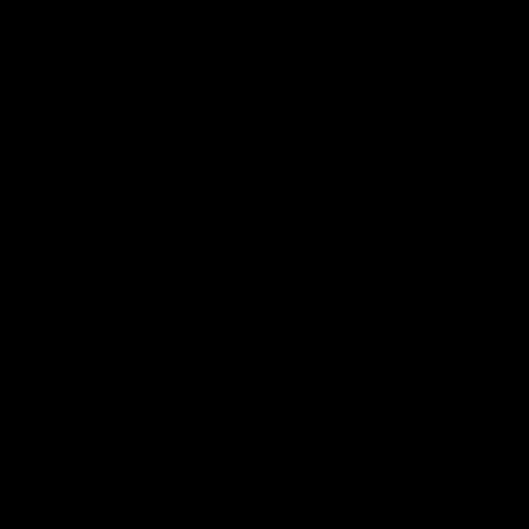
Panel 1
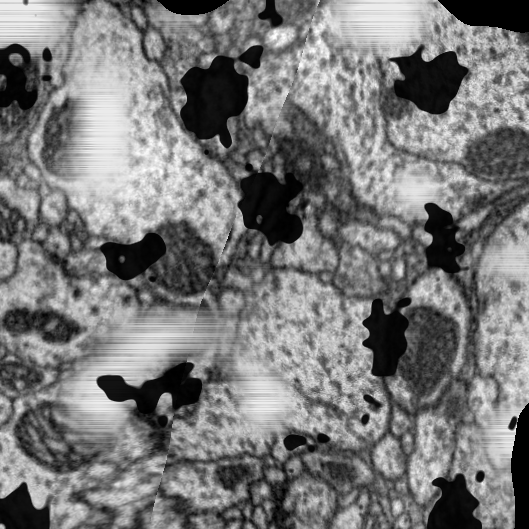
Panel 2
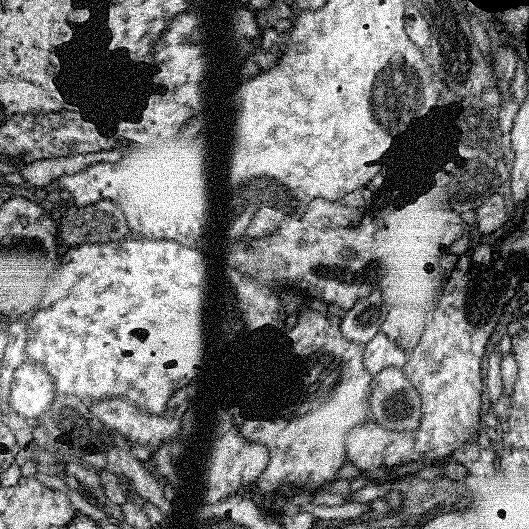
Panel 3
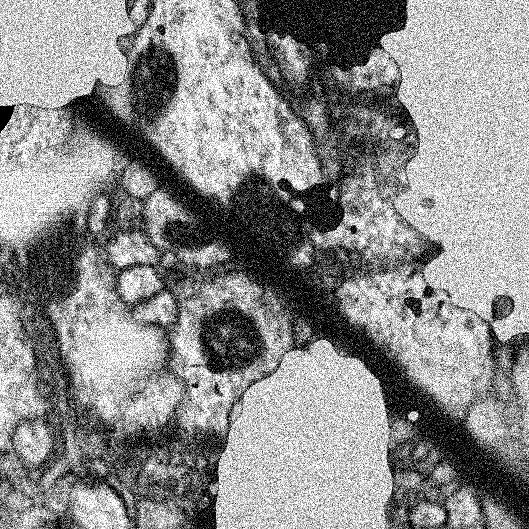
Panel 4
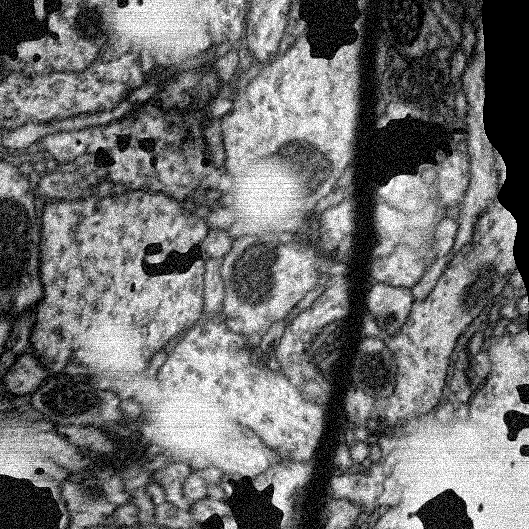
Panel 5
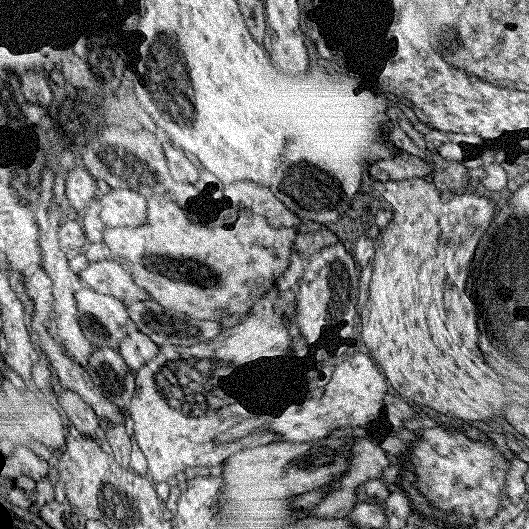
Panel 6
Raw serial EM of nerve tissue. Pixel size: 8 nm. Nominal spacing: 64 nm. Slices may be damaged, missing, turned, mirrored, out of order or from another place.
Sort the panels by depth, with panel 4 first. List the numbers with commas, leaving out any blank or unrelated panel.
4, 3, 5, 2, 6

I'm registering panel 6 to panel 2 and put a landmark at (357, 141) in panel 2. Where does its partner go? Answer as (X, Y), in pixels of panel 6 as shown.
(416, 82)

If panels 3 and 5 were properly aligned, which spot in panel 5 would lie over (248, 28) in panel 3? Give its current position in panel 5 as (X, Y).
(286, 1)

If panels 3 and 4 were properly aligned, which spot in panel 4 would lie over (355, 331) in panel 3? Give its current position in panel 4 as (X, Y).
(191, 289)

